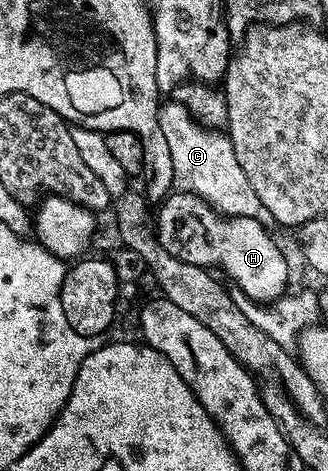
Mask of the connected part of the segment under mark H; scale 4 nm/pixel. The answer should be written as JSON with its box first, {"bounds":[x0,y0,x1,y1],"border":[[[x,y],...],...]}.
{"bounds":[199,201,288,303],"border":[[[208,201],[199,204],[199,265],[214,267],[224,273],[224,278],[231,277],[230,284],[240,293],[244,293],[250,301],[270,303],[288,292],[287,257],[279,250],[279,245],[267,234],[259,217],[225,217],[218,213]]]}

